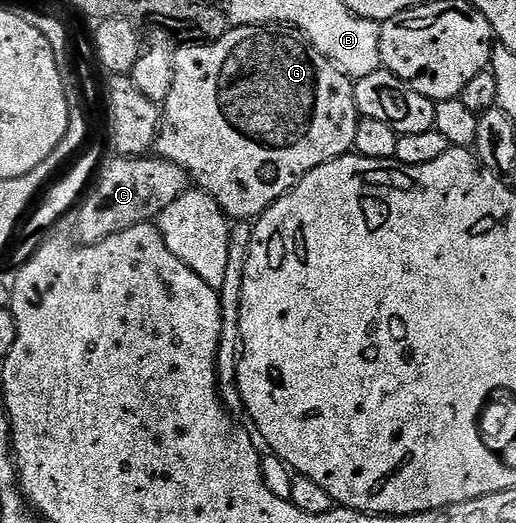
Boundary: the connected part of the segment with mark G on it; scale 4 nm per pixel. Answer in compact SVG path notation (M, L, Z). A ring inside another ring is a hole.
M257 24L256 26L240 26L231 28L218 40L209 42L190 42L187 48L173 53L174 77L172 88L168 90L168 98L160 108L160 127L158 137L154 140L153 151L168 162L176 162L185 170L187 177L194 180L201 191L206 192L222 207L226 217L234 222L250 222L267 212L288 190L292 190L316 166L324 166L324 162L335 160L337 156L347 155L356 142L356 126L359 122L358 107L354 101L354 86L350 77L345 76L324 54L317 52L311 44L307 44L301 35L278 26Z

